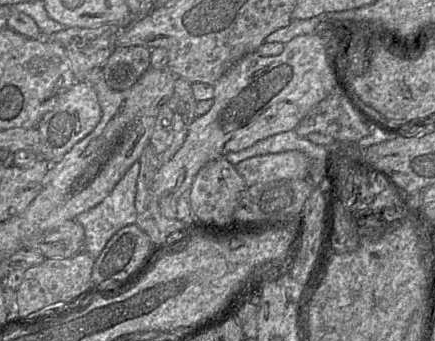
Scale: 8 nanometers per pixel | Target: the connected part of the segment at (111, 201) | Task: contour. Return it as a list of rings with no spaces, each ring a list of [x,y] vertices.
[[[134,162],[120,181],[115,185],[111,193],[93,208],[78,214],[75,221],[84,228],[83,251],[96,259],[109,239],[121,228],[136,223],[137,212],[135,208],[135,196],[137,178],[140,171],[140,163]]]

